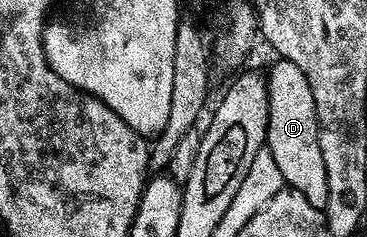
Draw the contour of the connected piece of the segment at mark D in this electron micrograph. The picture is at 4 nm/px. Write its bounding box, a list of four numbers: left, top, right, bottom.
[266,58,329,209]

